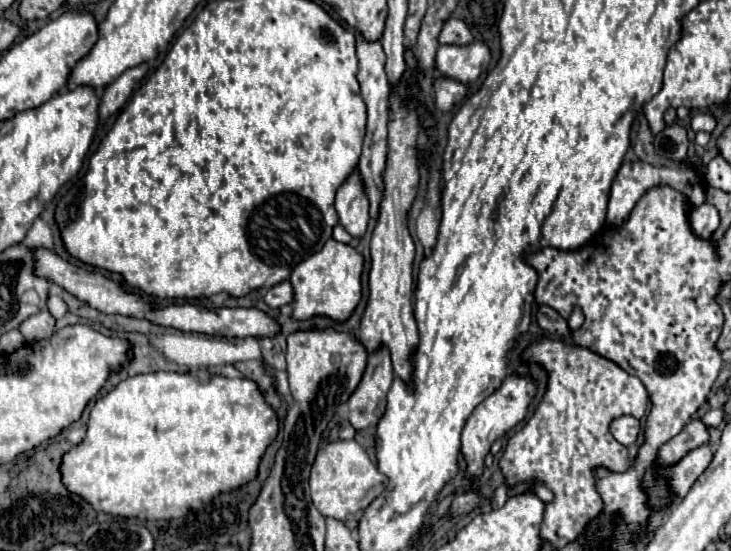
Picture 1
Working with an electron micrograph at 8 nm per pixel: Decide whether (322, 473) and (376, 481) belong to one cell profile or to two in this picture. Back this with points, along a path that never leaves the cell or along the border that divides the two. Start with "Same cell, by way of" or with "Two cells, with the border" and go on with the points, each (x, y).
Same cell, by way of (327, 480), (348, 479)

